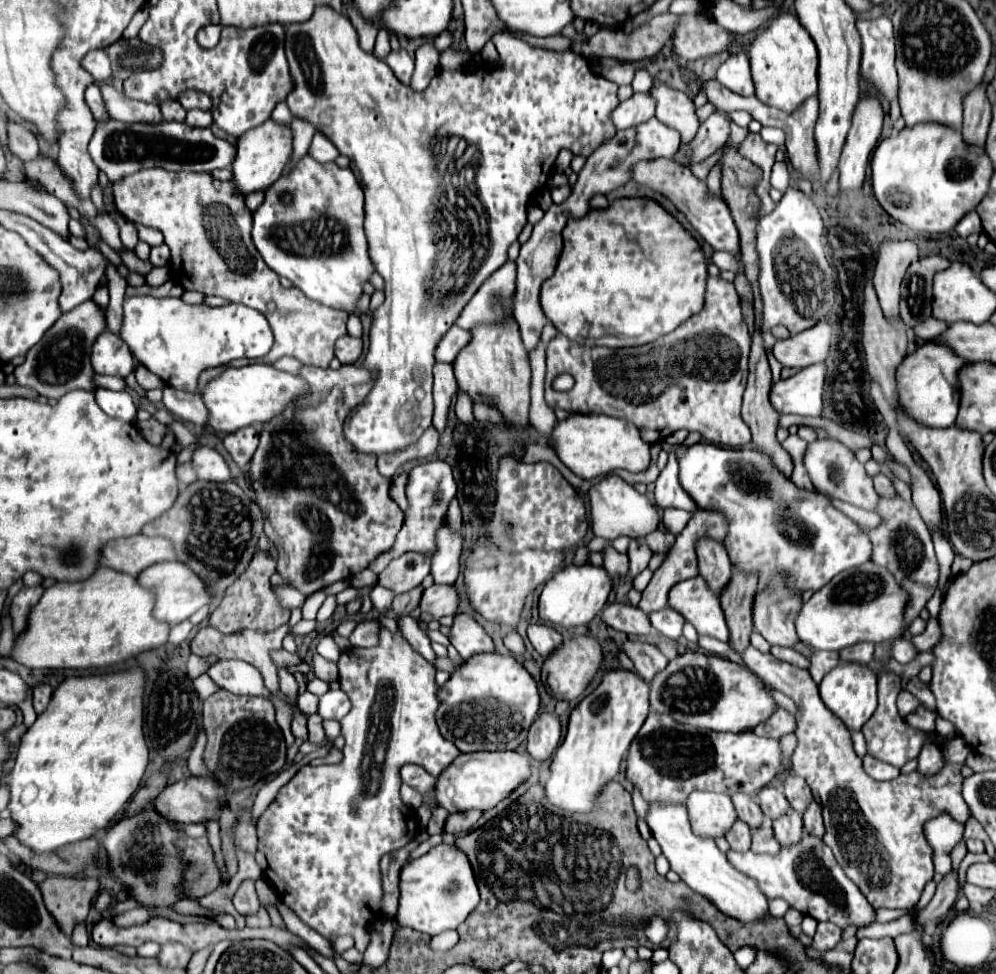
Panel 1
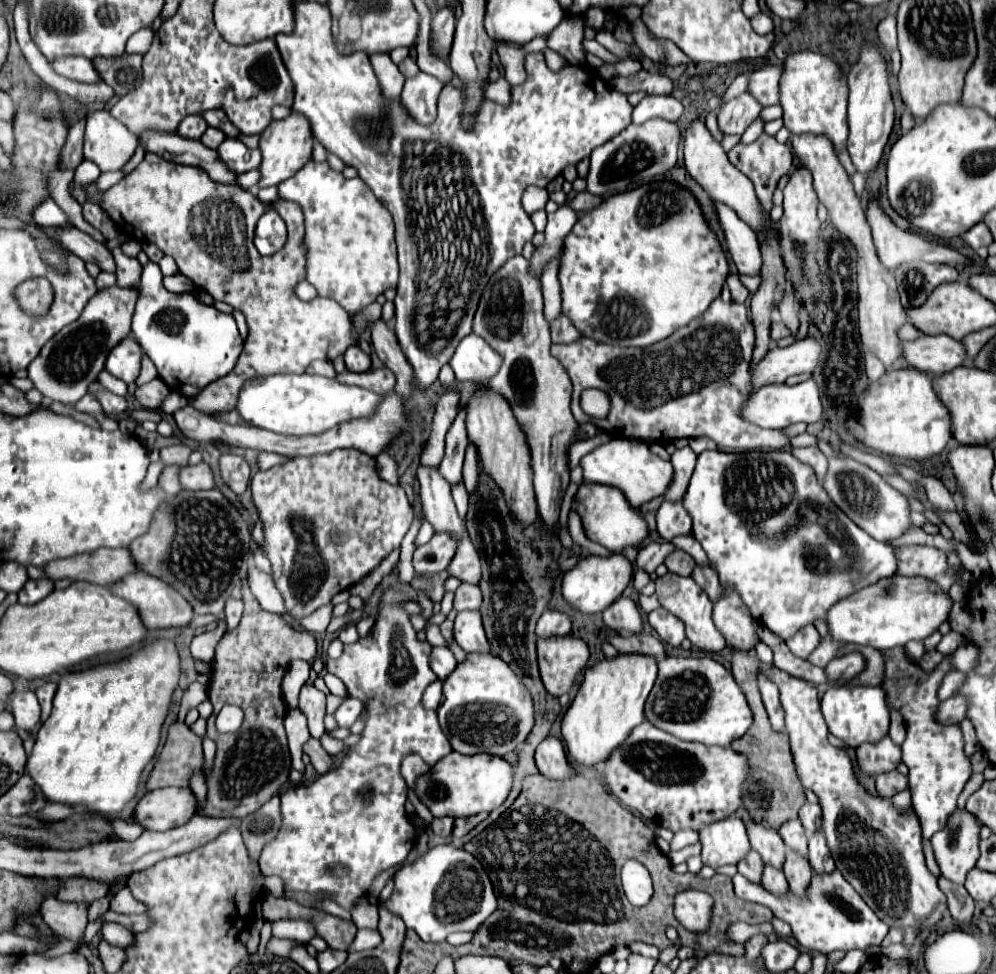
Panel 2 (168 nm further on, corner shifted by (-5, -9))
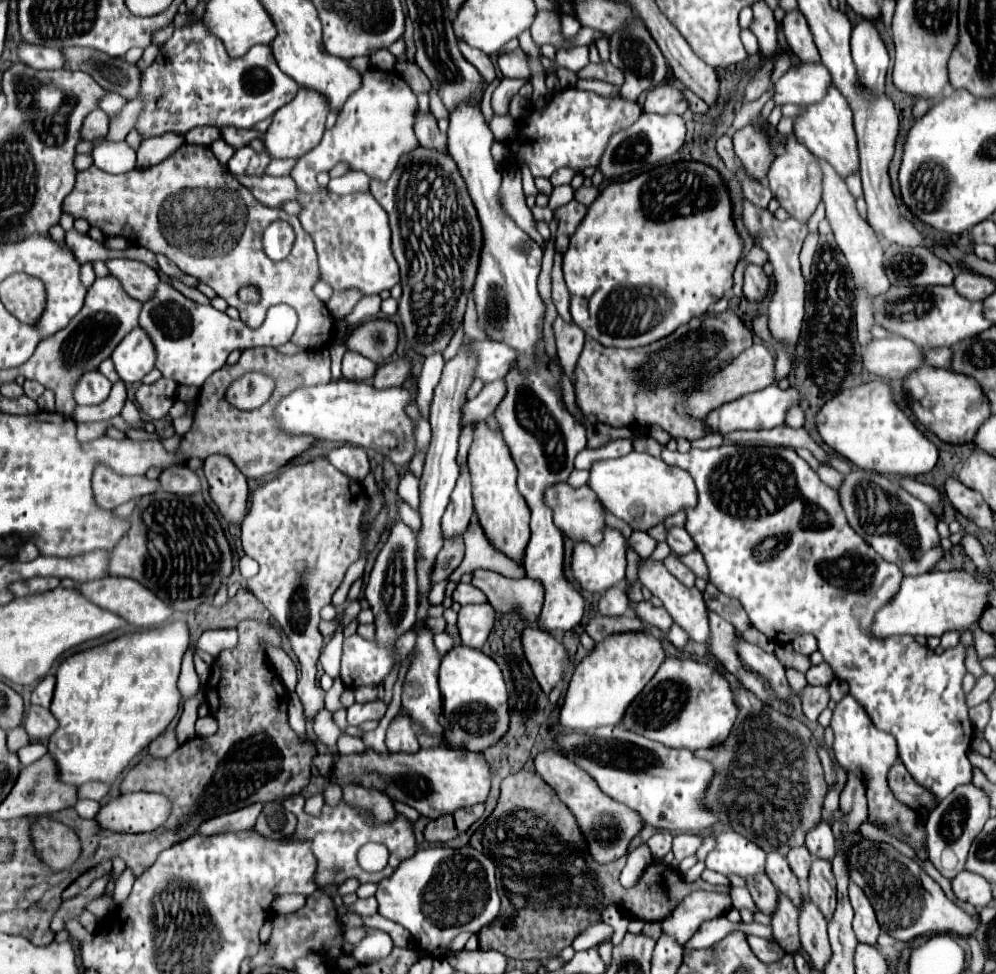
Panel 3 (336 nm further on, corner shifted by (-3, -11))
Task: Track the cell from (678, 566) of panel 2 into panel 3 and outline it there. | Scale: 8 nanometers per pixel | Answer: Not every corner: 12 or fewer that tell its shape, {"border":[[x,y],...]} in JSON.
{"border":[[674,553],[664,565],[686,587],[694,587],[696,575]]}

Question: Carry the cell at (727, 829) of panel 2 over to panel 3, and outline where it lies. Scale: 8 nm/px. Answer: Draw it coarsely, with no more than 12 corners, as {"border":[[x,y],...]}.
{"border":[[734,831],[716,837],[706,867],[742,879],[764,873],[766,853]]}

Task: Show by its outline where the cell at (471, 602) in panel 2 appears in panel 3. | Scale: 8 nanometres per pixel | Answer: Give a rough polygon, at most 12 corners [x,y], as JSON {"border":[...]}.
{"border":[[458,583],[452,599],[460,605],[484,603],[486,595],[470,583]]}

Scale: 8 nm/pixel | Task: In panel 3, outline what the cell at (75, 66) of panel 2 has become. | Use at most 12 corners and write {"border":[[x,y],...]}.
{"border":[[18,45],[18,59],[34,69],[62,69],[58,49]]}

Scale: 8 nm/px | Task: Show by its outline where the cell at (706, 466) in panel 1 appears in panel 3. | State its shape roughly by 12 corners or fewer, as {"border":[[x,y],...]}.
{"border":[[666,447],[710,583],[810,633],[936,801],[972,781],[962,679],[870,637],[902,571],[790,447]]}

